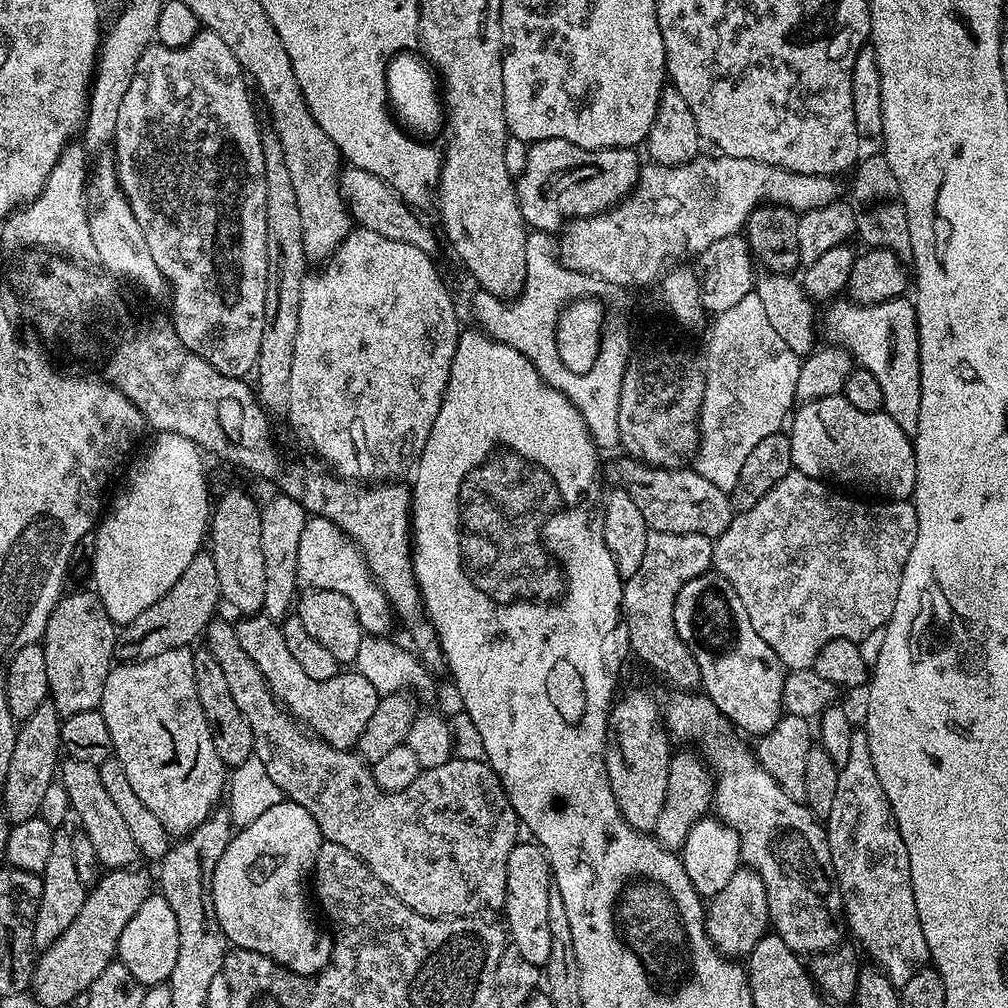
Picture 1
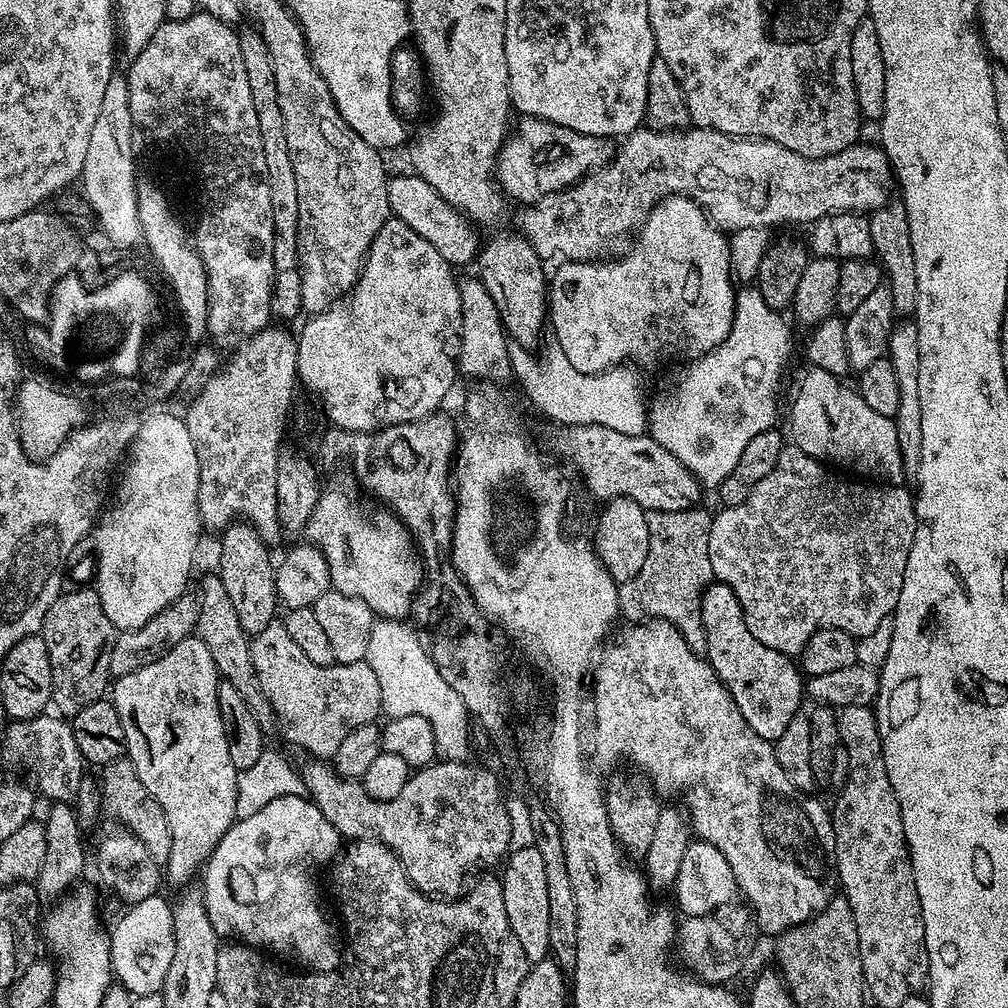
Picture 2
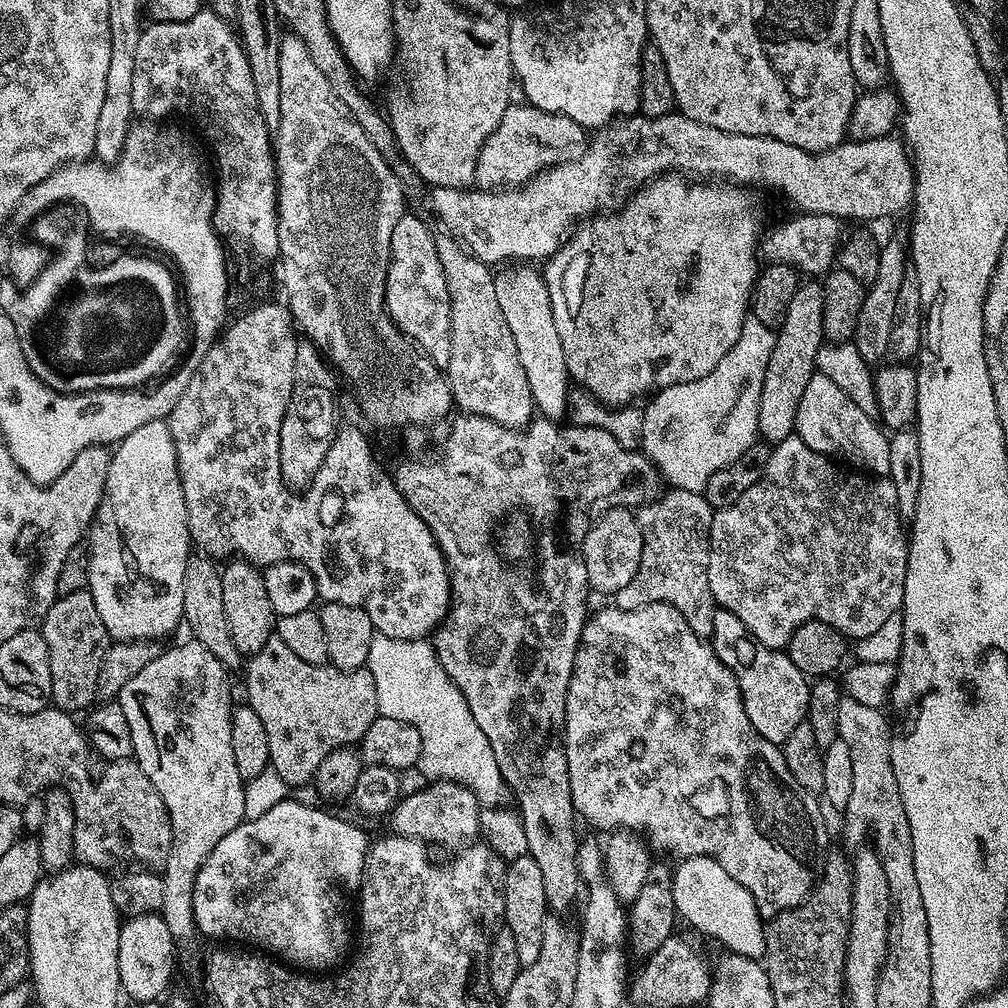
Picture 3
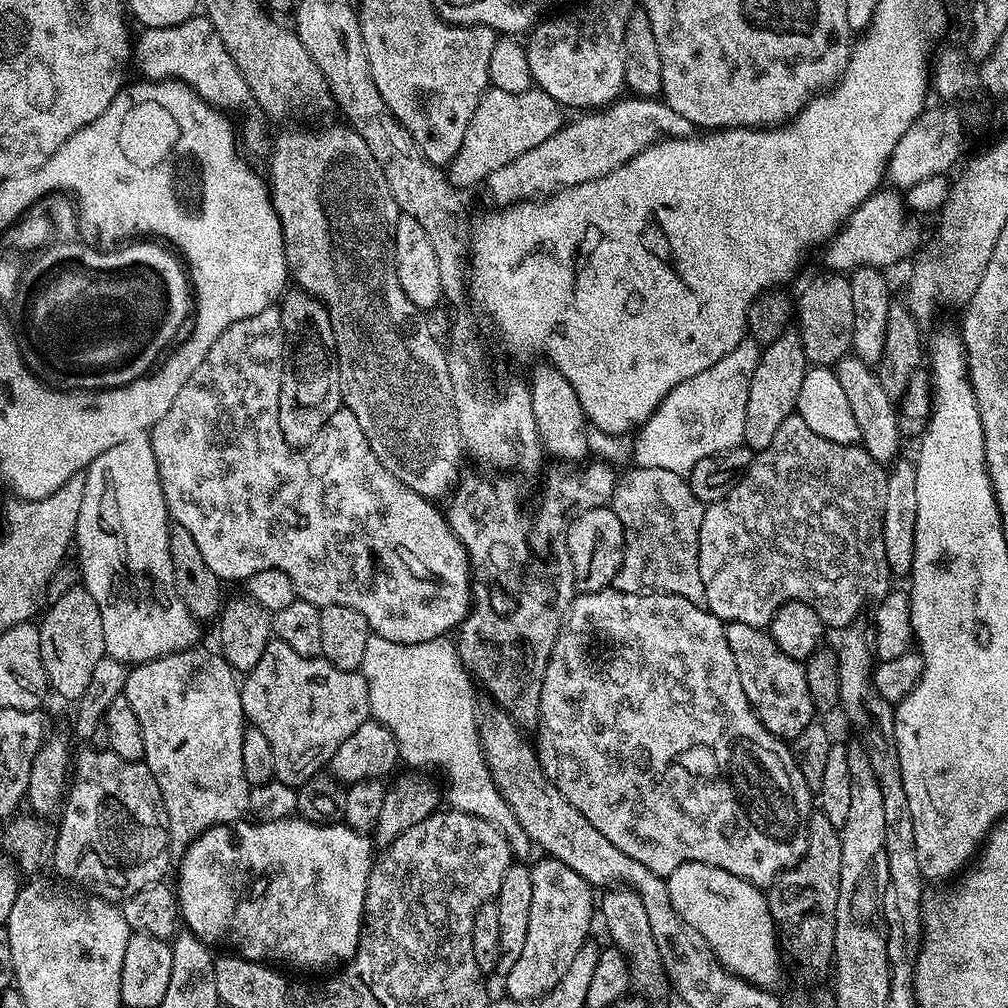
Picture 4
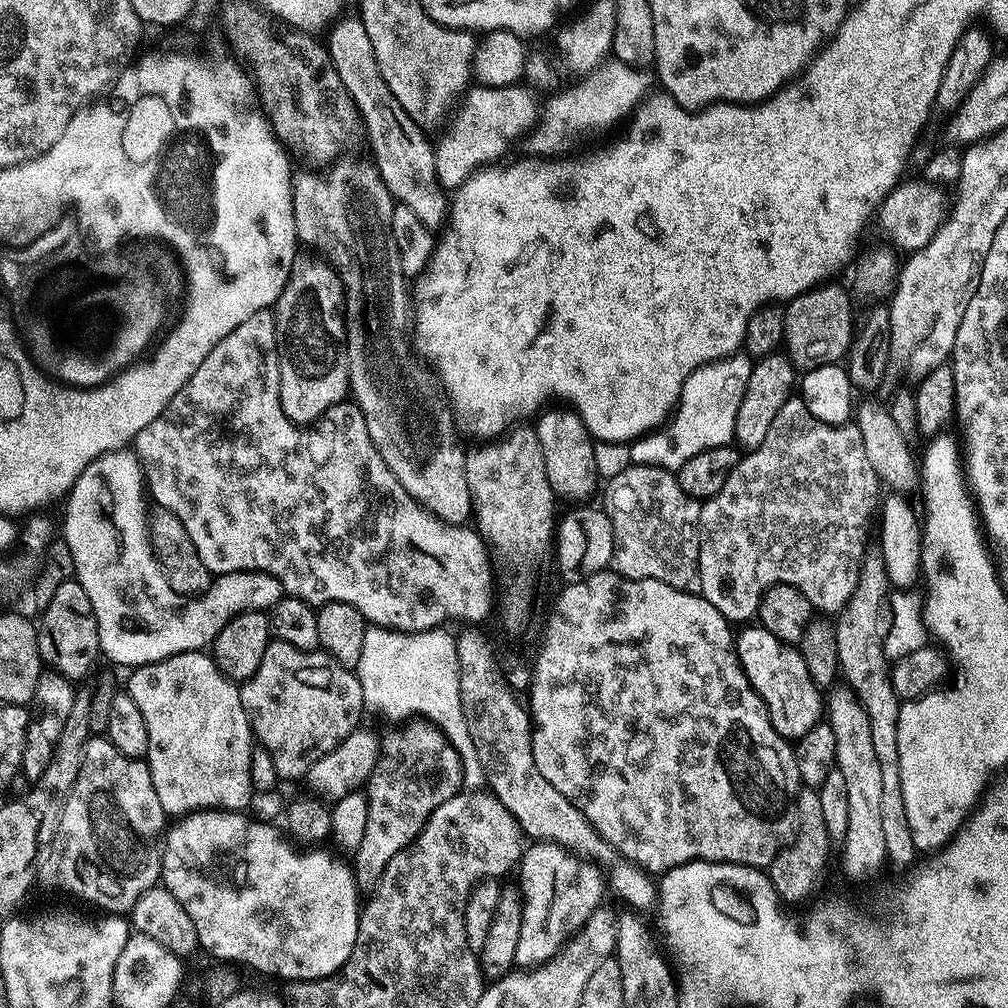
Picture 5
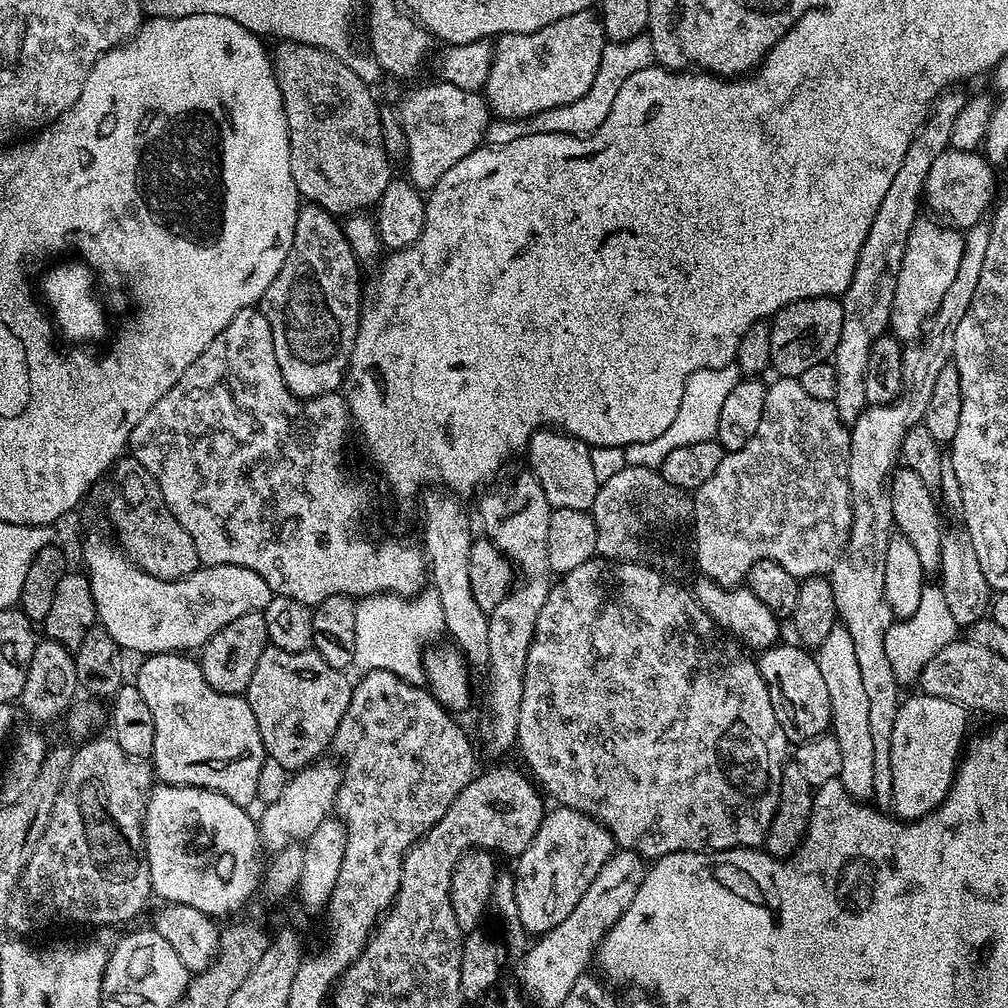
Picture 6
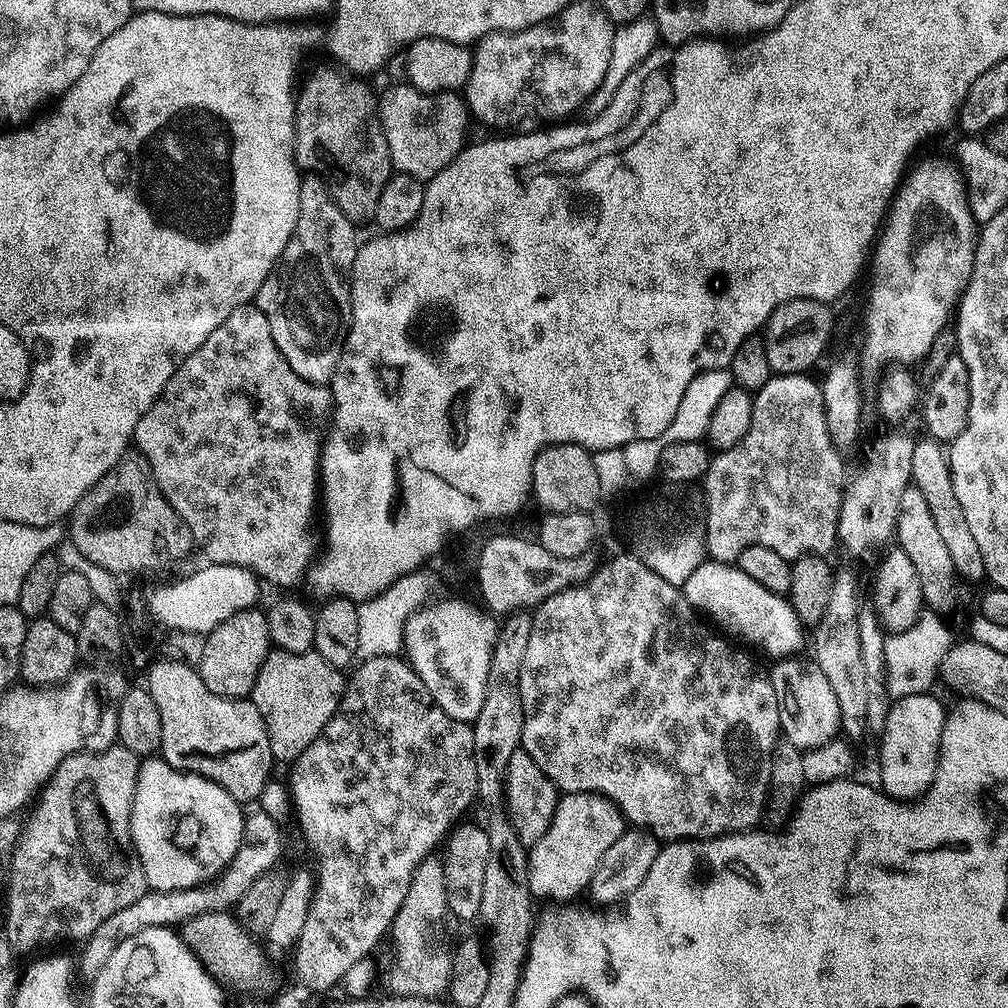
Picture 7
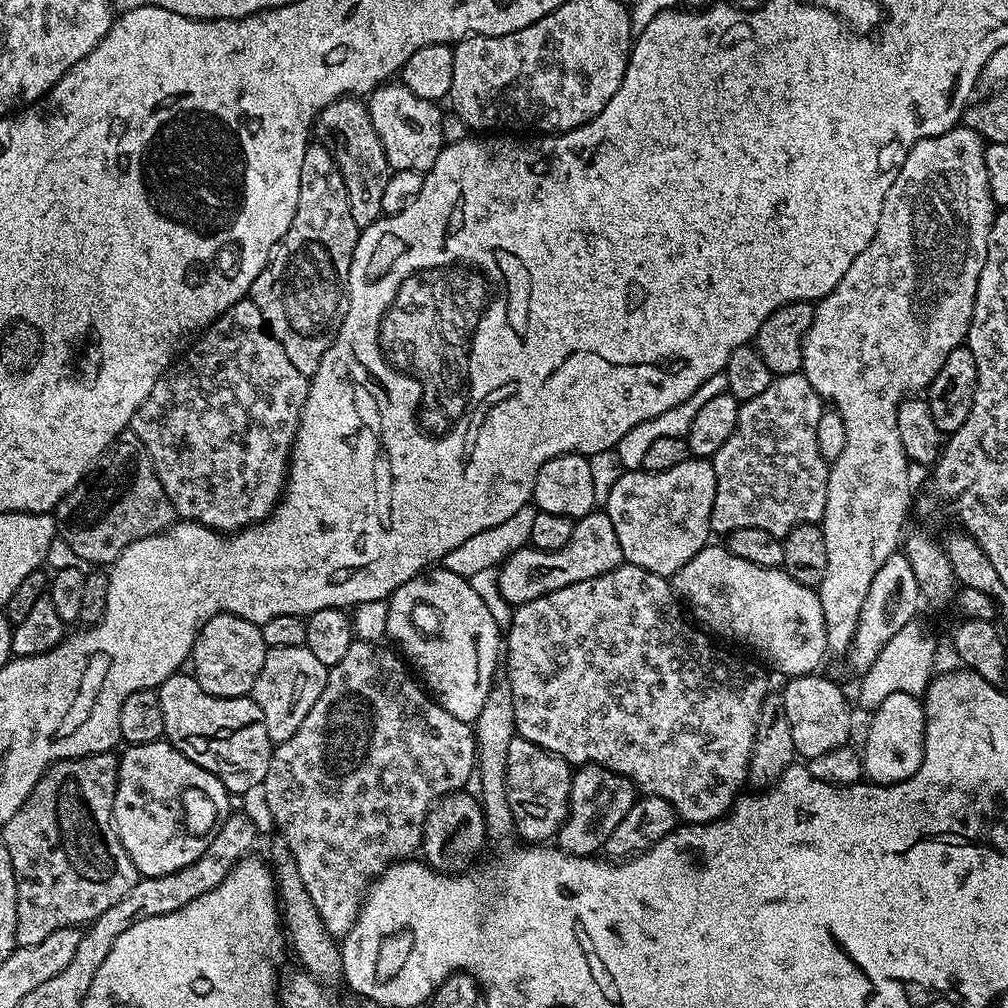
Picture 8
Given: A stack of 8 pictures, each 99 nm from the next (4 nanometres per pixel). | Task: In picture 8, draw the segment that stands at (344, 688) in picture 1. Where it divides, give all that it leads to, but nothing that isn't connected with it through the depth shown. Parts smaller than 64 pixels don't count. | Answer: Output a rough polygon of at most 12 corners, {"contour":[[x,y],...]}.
{"contour":[[307,646],[268,649],[250,695],[273,745],[318,702],[328,667]]}

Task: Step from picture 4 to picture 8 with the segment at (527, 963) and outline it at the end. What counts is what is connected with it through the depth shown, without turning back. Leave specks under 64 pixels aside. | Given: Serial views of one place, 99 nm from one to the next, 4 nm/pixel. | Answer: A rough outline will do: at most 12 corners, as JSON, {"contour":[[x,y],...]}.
{"contour":[[600,764],[572,773],[558,833],[570,856],[599,853],[637,798]]}

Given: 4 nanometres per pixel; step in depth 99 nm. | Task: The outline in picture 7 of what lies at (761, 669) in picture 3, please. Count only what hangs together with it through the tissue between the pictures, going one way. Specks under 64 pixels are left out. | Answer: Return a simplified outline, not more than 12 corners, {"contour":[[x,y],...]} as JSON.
{"contour":[[811,658],[770,671],[783,739],[801,750],[841,735],[838,697]]}

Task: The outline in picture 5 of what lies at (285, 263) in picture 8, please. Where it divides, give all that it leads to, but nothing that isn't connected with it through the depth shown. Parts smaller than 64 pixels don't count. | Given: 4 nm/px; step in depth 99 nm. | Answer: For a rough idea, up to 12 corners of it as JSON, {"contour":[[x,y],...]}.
{"contour":[[297,255],[274,305],[280,401],[310,426],[348,386],[344,283]]}

